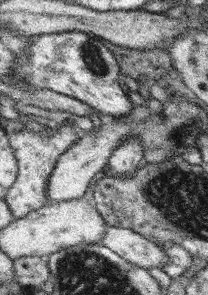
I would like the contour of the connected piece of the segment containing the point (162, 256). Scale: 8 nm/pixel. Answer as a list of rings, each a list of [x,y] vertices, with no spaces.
[[[123,224],[107,226],[102,243],[127,261],[145,269],[162,269],[168,262],[168,255],[163,247]]]

